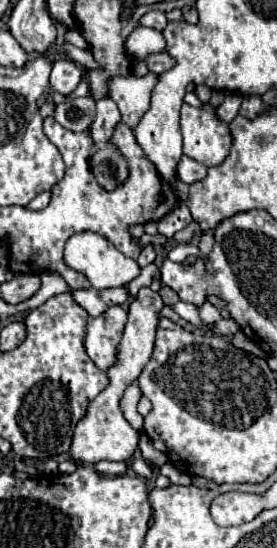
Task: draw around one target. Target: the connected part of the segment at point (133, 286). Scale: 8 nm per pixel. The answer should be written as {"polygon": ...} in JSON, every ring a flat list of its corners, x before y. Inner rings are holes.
{"polygon":[[153,262,145,266,144,268,142,268,139,276,137,276,130,283,126,284,124,288,128,290,128,293,132,297,136,297,138,294,138,291,142,287,150,287,150,285,152,284,153,278,157,275,157,273,158,273,158,268]]}

